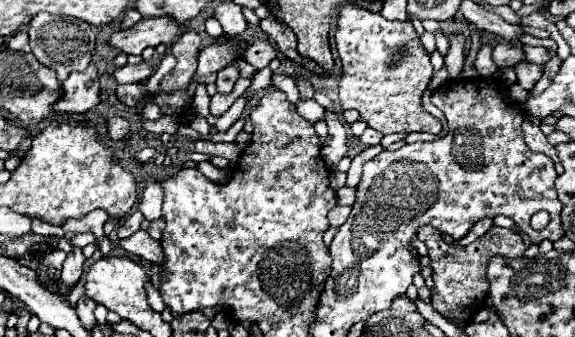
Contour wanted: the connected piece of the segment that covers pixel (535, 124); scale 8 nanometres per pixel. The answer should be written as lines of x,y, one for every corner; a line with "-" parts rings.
526,115
524,119
524,139
526,139
526,145
532,149
532,151
538,151
538,153
544,153
548,155
554,163
558,163
558,153
556,153
556,147
548,143
546,135
540,131
540,119
532,117
532,115

